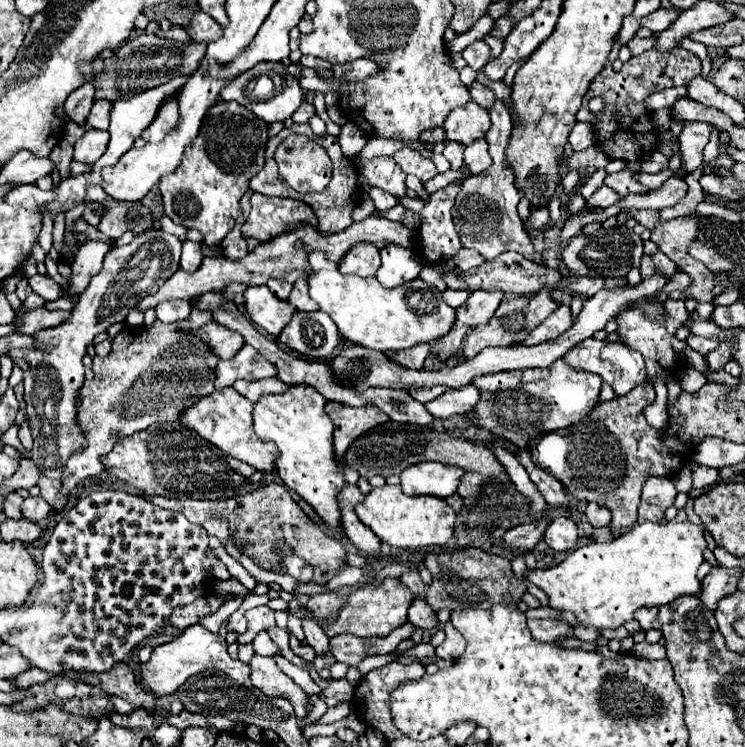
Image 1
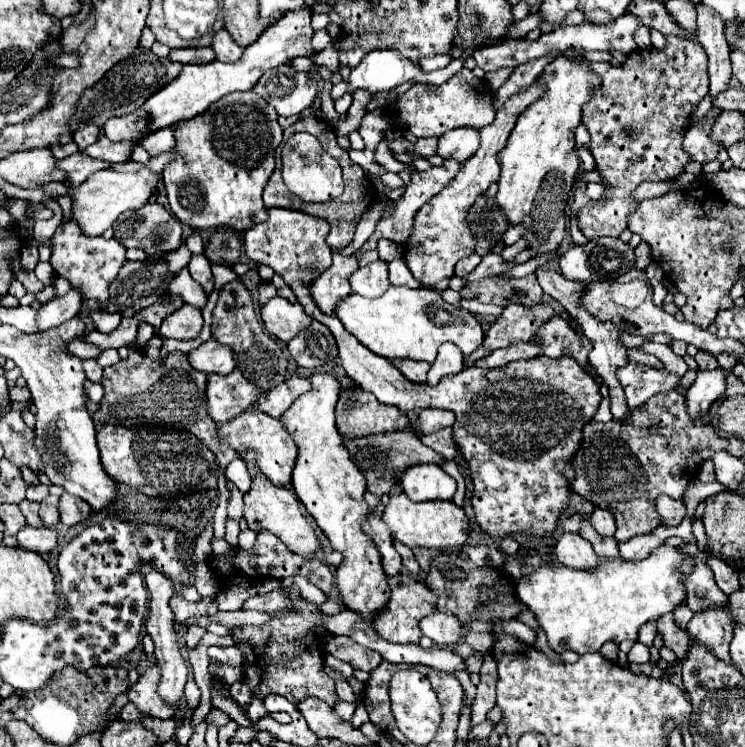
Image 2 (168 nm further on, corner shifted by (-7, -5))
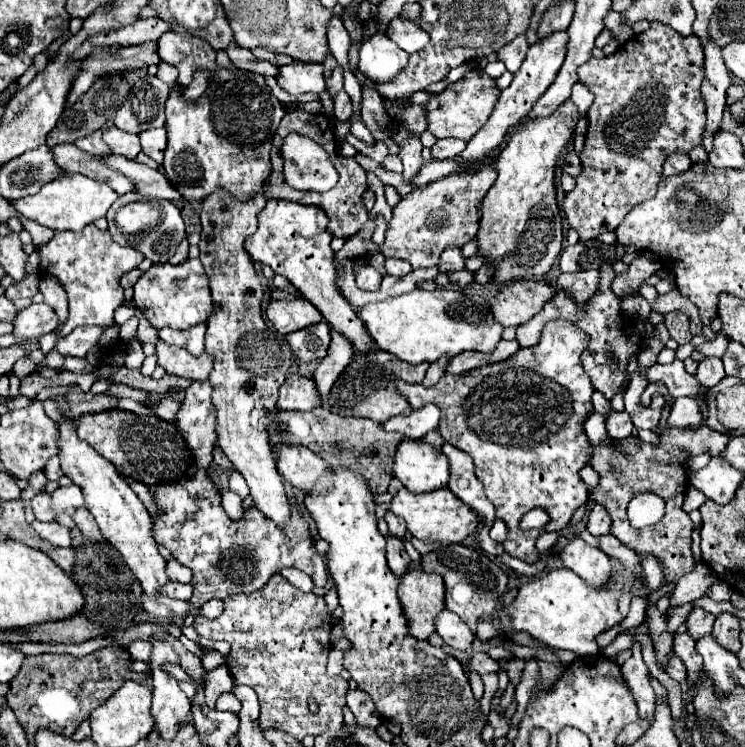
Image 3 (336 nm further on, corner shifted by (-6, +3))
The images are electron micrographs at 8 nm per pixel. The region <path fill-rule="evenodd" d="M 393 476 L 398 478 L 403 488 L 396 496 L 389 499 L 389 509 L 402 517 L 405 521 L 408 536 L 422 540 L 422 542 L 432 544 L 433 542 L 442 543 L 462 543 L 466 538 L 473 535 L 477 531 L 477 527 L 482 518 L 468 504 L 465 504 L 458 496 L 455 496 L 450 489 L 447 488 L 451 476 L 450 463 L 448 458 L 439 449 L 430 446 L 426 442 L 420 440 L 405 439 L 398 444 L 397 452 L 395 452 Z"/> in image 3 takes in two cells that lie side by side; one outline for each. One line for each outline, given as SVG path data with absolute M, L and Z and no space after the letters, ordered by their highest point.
M405 439L395 452L393 476L409 492L428 493L448 486L450 463L443 452L422 439Z
M403 487L396 496L389 499L388 503L390 511L405 521L409 531L408 536L428 544L433 542L462 543L466 538L473 535L473 532L477 531L482 520L470 505L465 504L447 487L419 494L409 492L406 487Z

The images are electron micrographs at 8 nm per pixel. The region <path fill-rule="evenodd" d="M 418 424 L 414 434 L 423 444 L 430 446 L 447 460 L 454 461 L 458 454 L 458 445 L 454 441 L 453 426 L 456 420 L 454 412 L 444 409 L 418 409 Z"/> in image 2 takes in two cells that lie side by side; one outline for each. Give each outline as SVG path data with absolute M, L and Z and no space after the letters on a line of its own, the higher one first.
M425 408L418 409L418 424L413 430L422 434L432 434L441 428L453 427L456 416L454 412L444 409Z
M452 427L441 428L432 434L422 434L414 430L414 434L419 437L423 444L430 446L449 461L454 461L458 454L458 445L454 441L453 433Z

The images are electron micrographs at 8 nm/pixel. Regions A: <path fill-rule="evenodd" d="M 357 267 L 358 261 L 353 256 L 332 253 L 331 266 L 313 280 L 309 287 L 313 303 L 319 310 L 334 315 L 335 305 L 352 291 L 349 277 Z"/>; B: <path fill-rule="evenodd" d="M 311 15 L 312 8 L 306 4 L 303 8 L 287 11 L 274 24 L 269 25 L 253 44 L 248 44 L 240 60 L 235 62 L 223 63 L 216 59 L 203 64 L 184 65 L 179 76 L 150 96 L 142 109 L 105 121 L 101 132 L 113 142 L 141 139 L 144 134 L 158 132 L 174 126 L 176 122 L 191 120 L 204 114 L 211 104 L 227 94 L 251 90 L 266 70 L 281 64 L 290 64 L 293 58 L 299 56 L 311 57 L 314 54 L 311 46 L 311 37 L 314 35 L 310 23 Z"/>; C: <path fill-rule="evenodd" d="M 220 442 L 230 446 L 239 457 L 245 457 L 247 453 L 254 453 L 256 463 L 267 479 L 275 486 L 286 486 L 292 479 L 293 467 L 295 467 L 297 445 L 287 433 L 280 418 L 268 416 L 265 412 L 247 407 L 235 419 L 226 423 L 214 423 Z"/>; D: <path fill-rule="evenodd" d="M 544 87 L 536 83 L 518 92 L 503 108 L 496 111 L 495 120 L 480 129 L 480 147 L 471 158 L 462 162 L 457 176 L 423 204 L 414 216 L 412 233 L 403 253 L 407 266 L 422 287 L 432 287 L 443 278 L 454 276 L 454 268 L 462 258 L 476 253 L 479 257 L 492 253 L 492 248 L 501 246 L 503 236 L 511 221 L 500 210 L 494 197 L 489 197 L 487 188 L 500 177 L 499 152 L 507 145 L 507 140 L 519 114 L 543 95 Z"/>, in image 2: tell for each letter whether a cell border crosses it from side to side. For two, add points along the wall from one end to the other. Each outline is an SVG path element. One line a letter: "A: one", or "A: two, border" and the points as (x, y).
A: one
B: two, border (142, 108), (147, 114), (145, 133)
C: one
D: two, border (485, 193), (483, 192), (471, 204), (464, 216), (474, 244), (474, 252)

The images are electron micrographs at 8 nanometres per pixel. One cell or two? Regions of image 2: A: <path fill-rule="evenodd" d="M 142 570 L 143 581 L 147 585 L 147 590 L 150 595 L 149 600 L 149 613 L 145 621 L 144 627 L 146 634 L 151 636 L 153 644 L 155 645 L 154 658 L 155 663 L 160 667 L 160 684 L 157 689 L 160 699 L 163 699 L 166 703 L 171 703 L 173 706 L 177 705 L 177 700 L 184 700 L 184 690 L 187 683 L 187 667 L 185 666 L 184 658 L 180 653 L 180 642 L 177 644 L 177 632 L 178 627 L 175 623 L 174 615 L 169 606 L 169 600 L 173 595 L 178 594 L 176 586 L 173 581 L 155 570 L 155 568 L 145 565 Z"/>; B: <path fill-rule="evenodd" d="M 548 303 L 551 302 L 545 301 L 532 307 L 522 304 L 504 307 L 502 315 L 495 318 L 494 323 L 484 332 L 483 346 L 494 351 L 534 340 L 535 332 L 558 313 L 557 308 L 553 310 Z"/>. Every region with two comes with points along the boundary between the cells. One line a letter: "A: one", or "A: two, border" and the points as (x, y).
A: one
B: one

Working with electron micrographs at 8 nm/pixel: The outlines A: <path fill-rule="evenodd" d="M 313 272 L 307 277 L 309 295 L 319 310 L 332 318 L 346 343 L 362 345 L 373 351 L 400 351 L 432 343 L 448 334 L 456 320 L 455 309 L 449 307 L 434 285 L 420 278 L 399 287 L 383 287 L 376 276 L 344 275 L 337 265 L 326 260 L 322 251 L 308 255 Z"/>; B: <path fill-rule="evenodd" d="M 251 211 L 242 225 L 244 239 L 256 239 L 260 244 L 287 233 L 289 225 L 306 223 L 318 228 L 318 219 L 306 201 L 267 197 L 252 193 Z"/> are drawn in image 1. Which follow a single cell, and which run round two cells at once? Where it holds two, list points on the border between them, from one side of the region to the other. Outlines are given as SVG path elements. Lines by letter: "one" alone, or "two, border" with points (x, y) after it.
A: one
B: one

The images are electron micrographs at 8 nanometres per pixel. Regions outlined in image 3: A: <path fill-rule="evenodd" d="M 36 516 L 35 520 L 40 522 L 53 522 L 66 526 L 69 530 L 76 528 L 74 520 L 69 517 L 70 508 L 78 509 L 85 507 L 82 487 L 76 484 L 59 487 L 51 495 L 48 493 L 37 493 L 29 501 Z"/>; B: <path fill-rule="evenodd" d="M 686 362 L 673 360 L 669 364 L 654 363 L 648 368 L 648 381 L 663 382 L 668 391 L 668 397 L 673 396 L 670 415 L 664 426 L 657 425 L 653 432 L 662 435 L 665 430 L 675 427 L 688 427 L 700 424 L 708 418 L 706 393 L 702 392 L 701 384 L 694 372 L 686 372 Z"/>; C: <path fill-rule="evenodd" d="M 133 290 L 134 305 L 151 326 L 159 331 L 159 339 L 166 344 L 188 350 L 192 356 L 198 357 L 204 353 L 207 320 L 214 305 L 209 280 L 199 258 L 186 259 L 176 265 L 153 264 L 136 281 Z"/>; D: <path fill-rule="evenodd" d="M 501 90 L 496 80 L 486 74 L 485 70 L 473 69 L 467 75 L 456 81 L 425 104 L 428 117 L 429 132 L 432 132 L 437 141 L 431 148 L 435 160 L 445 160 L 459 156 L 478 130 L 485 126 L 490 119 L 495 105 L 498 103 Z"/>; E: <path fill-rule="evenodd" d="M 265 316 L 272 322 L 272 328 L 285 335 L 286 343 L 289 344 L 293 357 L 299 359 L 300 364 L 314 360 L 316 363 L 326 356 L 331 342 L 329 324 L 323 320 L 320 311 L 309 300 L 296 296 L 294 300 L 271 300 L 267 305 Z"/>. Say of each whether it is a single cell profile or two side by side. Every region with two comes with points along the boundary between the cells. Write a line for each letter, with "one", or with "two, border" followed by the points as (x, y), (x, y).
A: two, border (51, 495), (50, 507), (56, 516), (56, 520)
B: two, border (674, 399), (683, 396), (695, 398), (698, 401), (698, 408), (703, 421)
C: two, border (206, 323), (197, 323), (187, 330), (178, 330), (165, 326), (159, 331)
D: two, border (437, 139), (456, 137), (466, 143)
E: two, border (322, 318), (318, 323), (313, 323), (285, 335)

